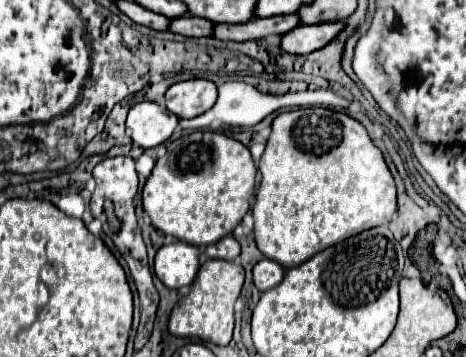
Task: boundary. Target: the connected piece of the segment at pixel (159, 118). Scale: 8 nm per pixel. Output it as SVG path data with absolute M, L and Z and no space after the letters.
M152 101L136 103L130 109L126 121L126 129L130 131L132 141L144 149L164 143L174 133L176 125L178 117Z

